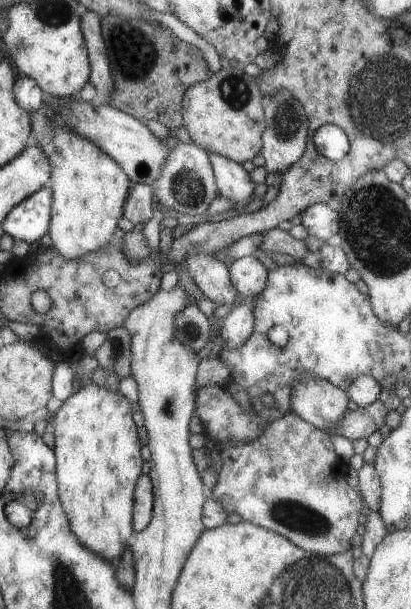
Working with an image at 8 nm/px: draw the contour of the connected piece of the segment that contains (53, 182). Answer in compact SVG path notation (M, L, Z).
M52 96L30 113L30 131L35 134L34 145L45 151L51 163L49 186L53 191L53 201L48 235L52 247L65 259L79 259L85 253L103 251L109 241L115 239L117 221L123 217L133 183L125 170L105 151L63 125L57 103L57 97Z

